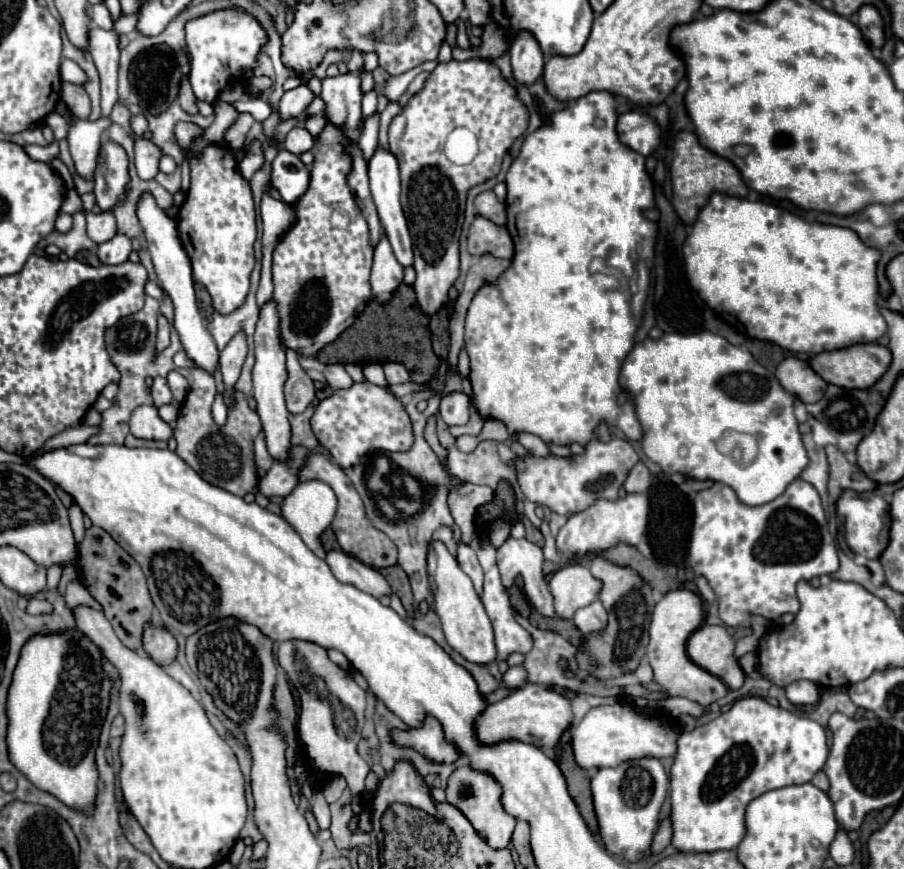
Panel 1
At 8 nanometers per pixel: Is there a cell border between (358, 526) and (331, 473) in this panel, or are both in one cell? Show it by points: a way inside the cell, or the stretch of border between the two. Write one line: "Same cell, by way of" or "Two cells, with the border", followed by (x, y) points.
Same cell, by way of (342, 501)

